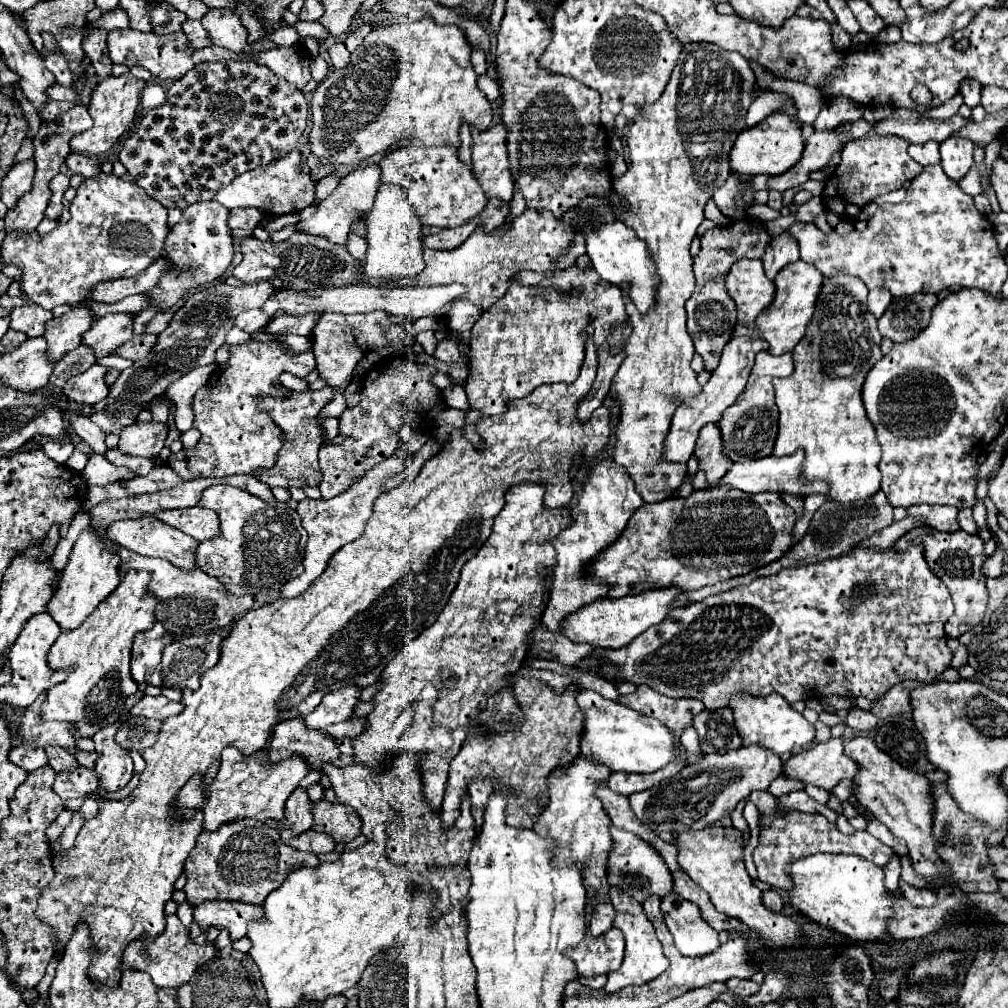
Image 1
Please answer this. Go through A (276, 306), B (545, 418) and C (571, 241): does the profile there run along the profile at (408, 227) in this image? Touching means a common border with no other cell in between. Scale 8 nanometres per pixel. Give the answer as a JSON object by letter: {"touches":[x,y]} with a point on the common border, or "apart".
{"A":{"touches":[375,285]},"B":"apart","C":{"touches":[414,276]}}

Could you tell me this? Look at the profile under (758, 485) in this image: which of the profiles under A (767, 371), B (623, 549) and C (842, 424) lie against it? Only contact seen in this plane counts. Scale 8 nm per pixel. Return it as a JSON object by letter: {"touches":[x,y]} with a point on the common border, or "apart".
{"A":{"touches":[752,459]},"B":{"touches":[738,489]},"C":{"touches":[801,468]}}

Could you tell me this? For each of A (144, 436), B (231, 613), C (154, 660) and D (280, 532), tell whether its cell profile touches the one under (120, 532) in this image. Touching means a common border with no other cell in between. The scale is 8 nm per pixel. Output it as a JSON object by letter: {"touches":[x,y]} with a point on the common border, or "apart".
{"A":"apart","B":{"touches":[155,557]},"C":"apart","D":{"touches":[195,556]}}

